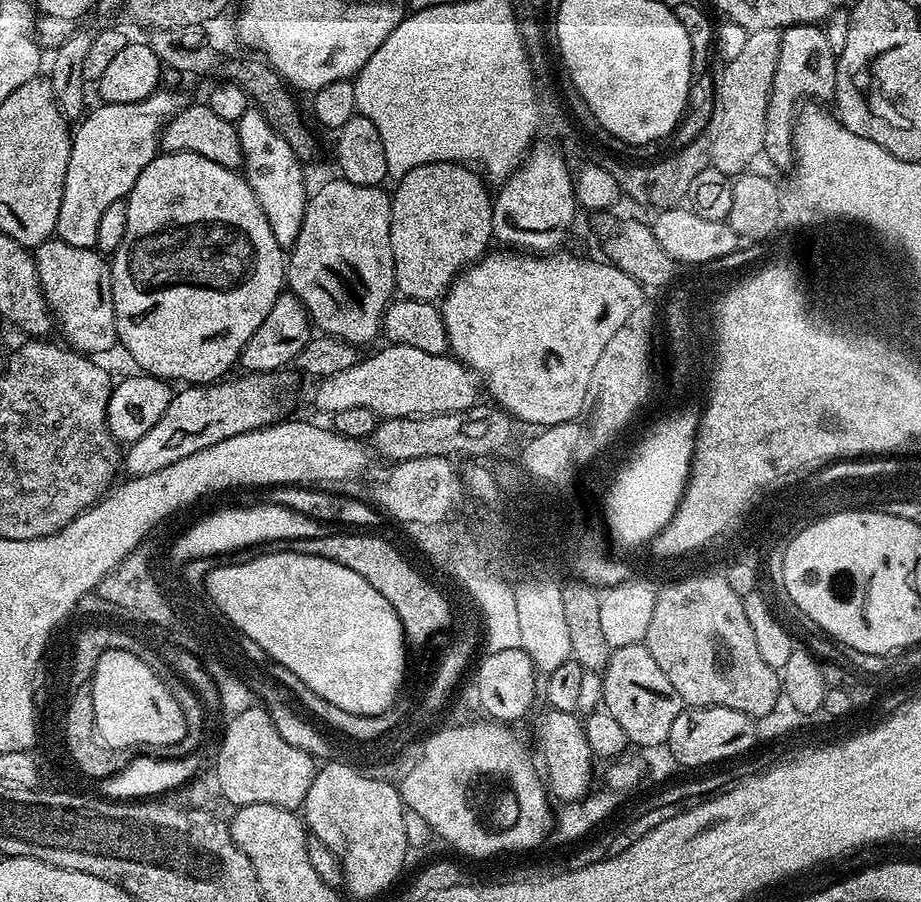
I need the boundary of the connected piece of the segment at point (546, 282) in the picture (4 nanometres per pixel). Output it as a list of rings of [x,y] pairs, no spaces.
[[[504,250],[508,252],[489,251],[480,257],[476,263],[467,270],[460,272],[452,281],[451,287],[442,300],[442,311],[446,322],[446,334],[448,335],[449,349],[454,353],[455,359],[467,366],[484,384],[488,387],[488,392],[497,400],[499,407],[512,417],[513,421],[524,424],[540,424],[536,426],[547,426],[549,424],[571,424],[577,419],[576,416],[585,411],[586,402],[582,398],[585,390],[585,381],[588,380],[589,371],[592,364],[597,359],[597,353],[605,349],[604,341],[612,331],[616,331],[621,320],[625,320],[629,313],[638,309],[645,289],[630,274],[618,270],[614,265],[607,262],[599,264],[596,260],[579,260],[576,256],[571,256],[563,250],[555,254],[521,254],[516,250]]]

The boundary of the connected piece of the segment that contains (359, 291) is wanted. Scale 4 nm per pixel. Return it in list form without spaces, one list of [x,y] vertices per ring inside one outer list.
[[[343,178],[335,179],[311,193],[302,218],[302,230],[286,260],[286,284],[303,300],[313,325],[321,333],[365,346],[381,335],[384,312],[397,291],[390,242],[392,196],[380,186],[358,186]]]

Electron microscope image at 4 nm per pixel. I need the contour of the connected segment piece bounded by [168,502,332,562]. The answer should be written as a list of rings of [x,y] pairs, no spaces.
[[[262,502],[258,506],[228,508],[204,517],[175,540],[171,548],[168,548],[168,554],[173,560],[190,558],[194,562],[200,562],[202,558],[226,554],[256,544],[266,546],[274,541],[289,541],[293,538],[322,538],[331,531],[331,525],[327,521],[298,513],[284,505]]]

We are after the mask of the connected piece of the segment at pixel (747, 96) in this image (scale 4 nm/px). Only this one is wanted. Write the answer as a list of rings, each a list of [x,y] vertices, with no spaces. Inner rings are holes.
[[[775,28],[750,32],[746,38],[746,47],[742,49],[741,53],[732,60],[727,61],[720,73],[718,71],[715,73],[710,115],[706,130],[712,136],[712,167],[717,168],[722,174],[726,174],[730,178],[747,173],[751,169],[748,167],[756,159],[761,159],[764,151],[766,110],[768,109],[768,99],[772,93],[774,70],[778,66],[780,35],[781,33]]]

